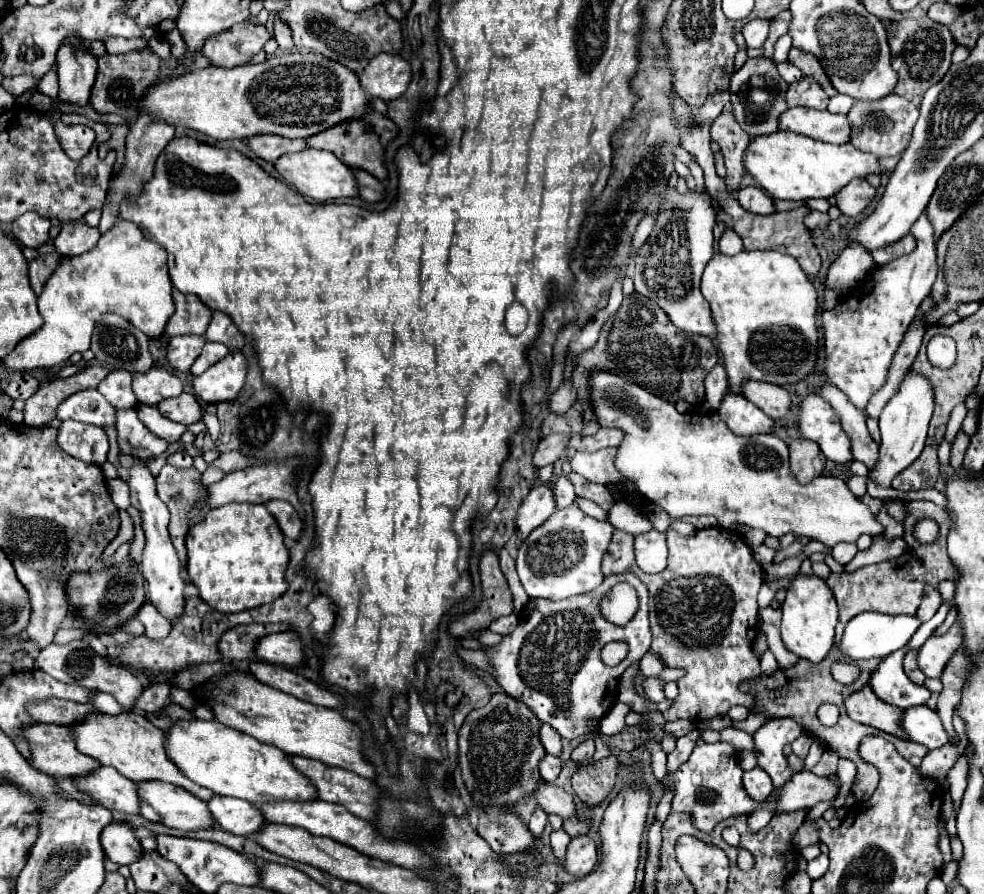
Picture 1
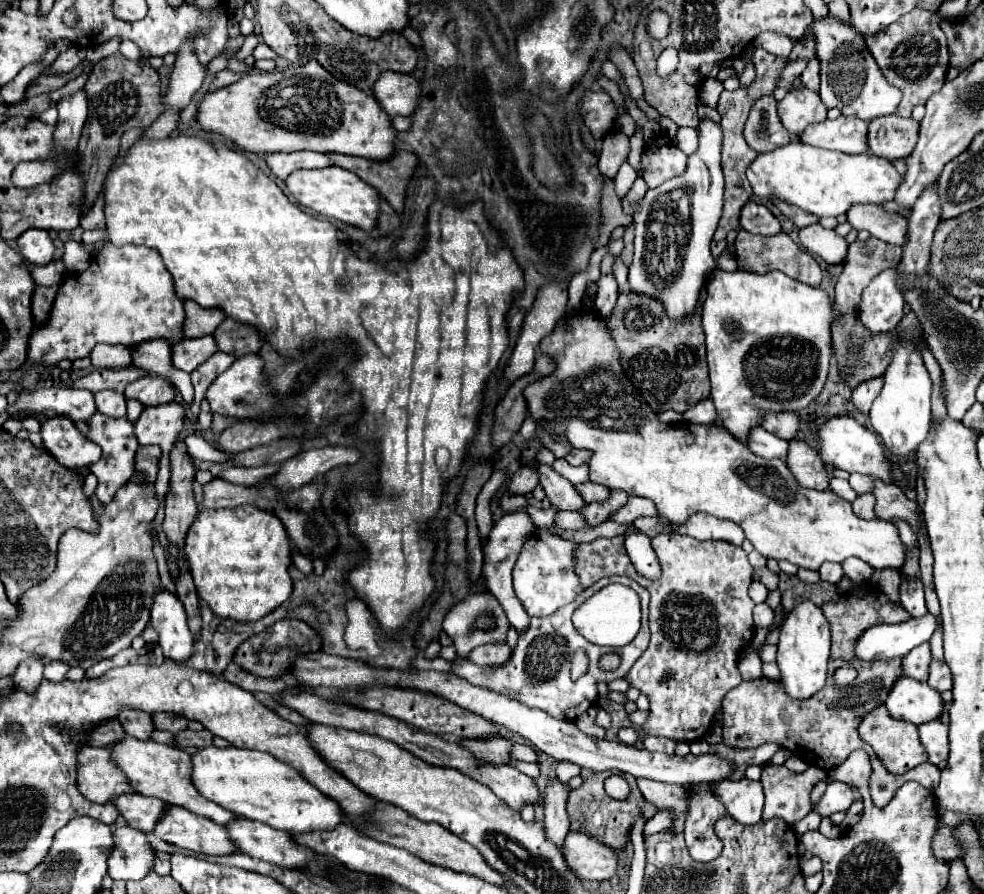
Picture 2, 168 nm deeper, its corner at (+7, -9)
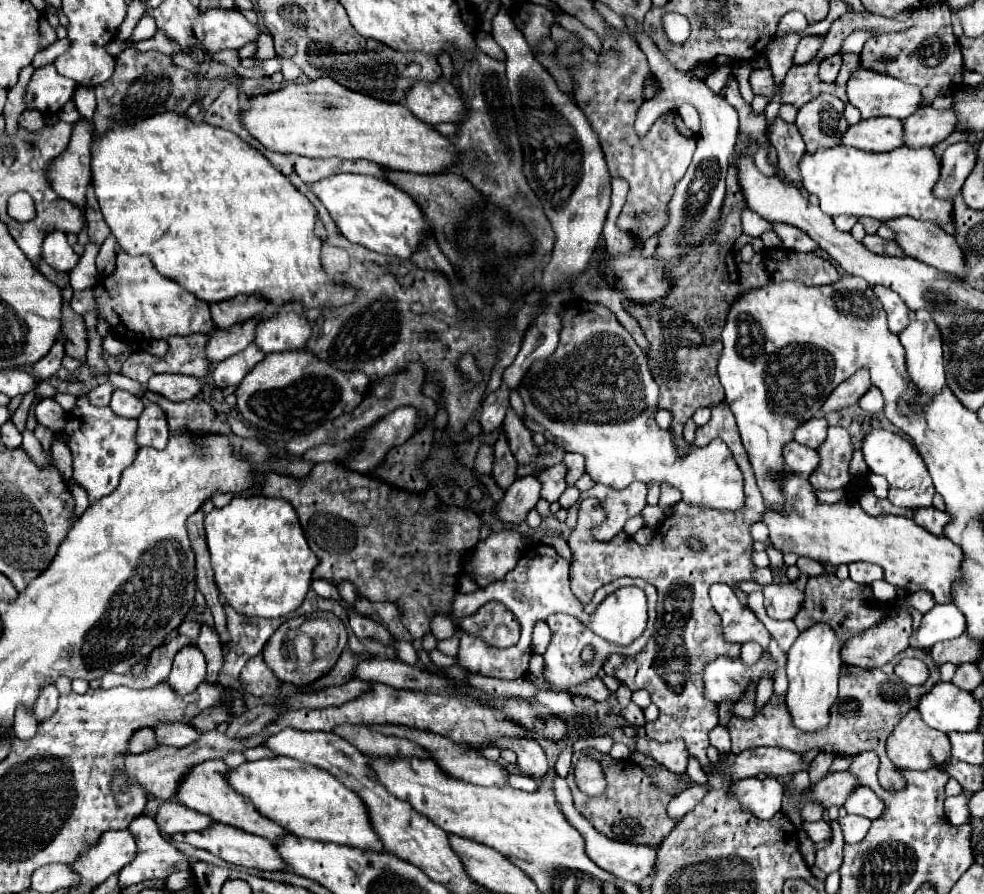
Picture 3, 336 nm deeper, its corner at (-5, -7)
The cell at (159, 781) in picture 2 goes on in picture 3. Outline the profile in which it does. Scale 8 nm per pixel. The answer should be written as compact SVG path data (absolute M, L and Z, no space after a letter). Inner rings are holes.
M208 760L208 762L202 762L202 764L198 764L198 766L194 766L190 770L190 774L186 776L186 780L178 788L176 798L184 806L188 806L188 808L192 808L196 812L214 816L214 820L220 822L220 824L228 824L228 826L246 830L250 834L256 834L256 836L262 836L262 838L270 840L272 844L278 844L288 834L288 830L284 830L280 824L272 822L270 818L262 816L250 800L246 800L238 792L234 792L234 788L226 780L226 774L228 772L230 772L230 766L226 766L224 760Z

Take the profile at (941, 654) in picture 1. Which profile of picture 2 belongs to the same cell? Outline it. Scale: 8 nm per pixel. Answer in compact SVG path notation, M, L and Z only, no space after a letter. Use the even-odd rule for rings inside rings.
M932 658L928 686L938 690L938 692L944 692L944 690L952 688L952 674L950 674L950 668L946 666L946 662L940 662L940 660Z

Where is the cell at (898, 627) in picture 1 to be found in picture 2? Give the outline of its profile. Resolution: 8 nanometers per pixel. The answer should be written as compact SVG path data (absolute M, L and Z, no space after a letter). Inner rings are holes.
M932 614L910 618L900 624L870 626L854 640L854 654L858 660L866 662L894 660L928 642L934 630L936 618Z

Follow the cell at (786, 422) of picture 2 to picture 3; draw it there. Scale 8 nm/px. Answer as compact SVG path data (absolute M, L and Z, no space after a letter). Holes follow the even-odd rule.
M812 418L808 420L808 424L802 424L798 432L794 432L794 440L802 446L818 450L826 440L826 428L828 428L826 418Z

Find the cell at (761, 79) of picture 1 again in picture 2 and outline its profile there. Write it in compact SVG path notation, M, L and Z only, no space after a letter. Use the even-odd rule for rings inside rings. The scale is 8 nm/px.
M760 96L754 100L744 124L744 138L756 152L768 152L790 142L790 134L778 118L774 96Z

